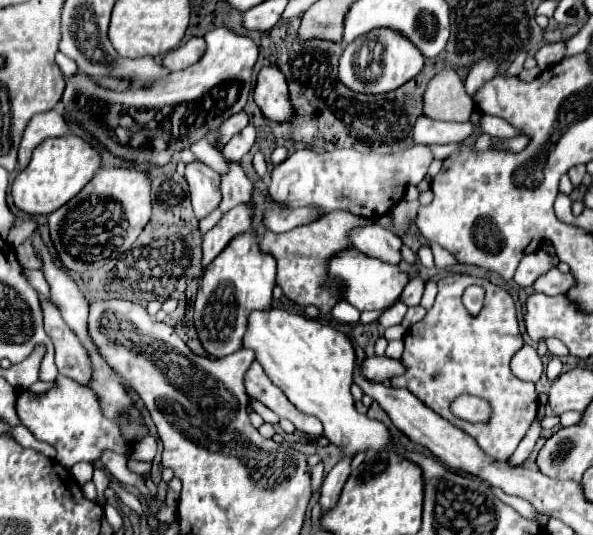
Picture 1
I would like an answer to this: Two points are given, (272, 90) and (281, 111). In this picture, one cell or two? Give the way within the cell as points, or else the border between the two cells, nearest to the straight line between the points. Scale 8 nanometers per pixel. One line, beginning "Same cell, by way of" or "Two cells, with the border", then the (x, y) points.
Same cell, by way of (274, 107)

